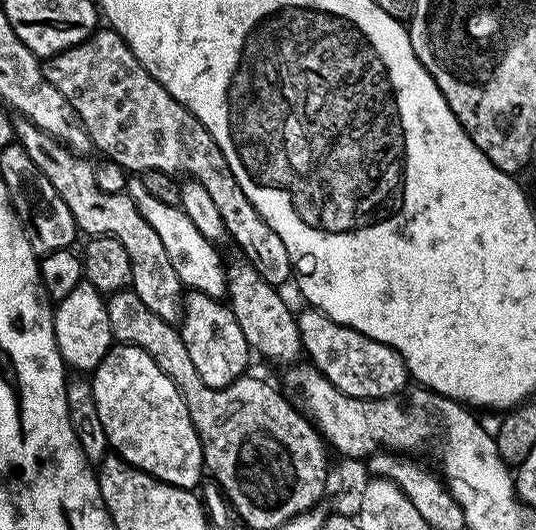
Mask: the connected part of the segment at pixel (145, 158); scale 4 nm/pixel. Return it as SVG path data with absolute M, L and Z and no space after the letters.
M108 26L98 27L97 31L74 48L44 57L41 69L45 80L51 82L51 86L55 86L55 90L59 90L63 98L67 98L67 102L71 102L81 125L87 130L92 147L98 148L102 157L113 160L119 167L133 174L152 168L167 173L172 173L173 168L186 172L186 177L197 180L203 190L211 194L211 199L215 201L215 207L219 209L225 223L226 233L231 240L233 236L234 242L241 247L240 255L251 266L255 266L255 270L259 270L261 277L274 286L281 286L285 279L290 279L291 265L287 246L283 246L279 234L275 234L275 230L271 230L271 226L263 222L255 206L251 206L247 194L243 194L239 182L235 182L235 174L231 174L231 166L227 166L227 158L223 158L223 150L219 150L215 138L211 138L209 131L181 103L171 98L168 90L137 61L119 33Z

